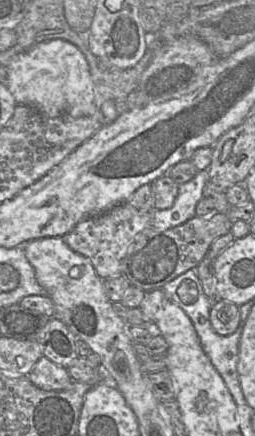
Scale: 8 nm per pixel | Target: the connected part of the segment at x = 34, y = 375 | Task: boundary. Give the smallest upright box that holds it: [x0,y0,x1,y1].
[27,356,73,391]

